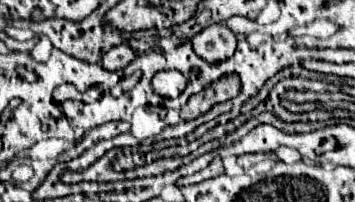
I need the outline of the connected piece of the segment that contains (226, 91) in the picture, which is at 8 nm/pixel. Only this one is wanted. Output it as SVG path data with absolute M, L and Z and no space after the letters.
M235 74L221 78L215 86L215 94L219 94L219 102L231 100L233 96L239 94L239 90L241 90L241 84L239 84L239 78Z

